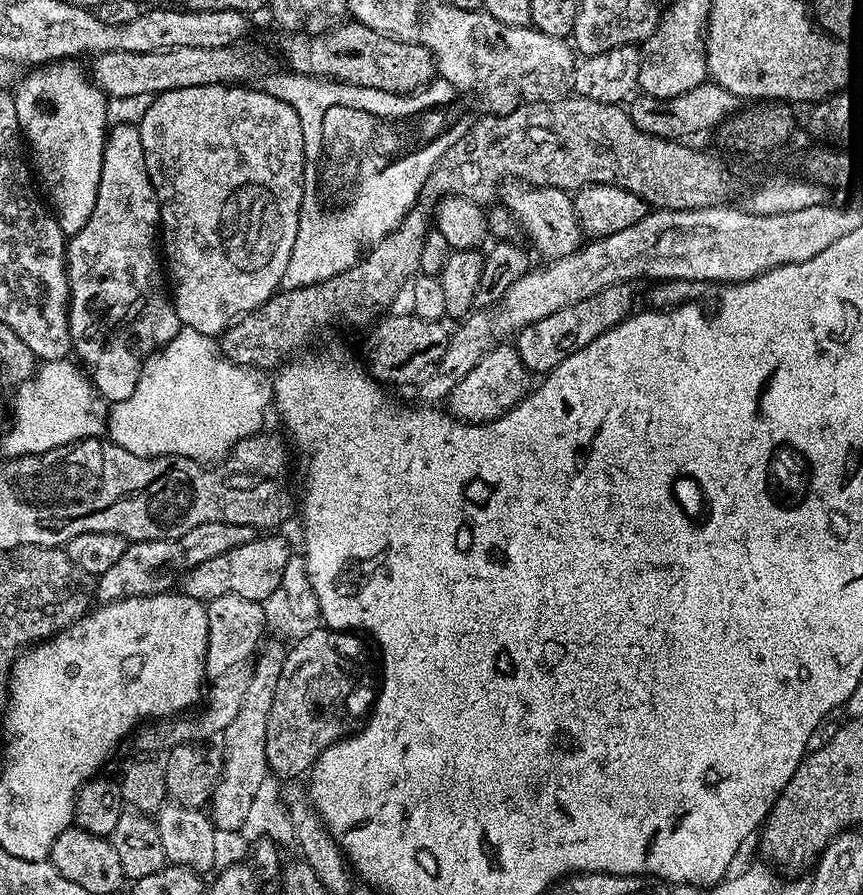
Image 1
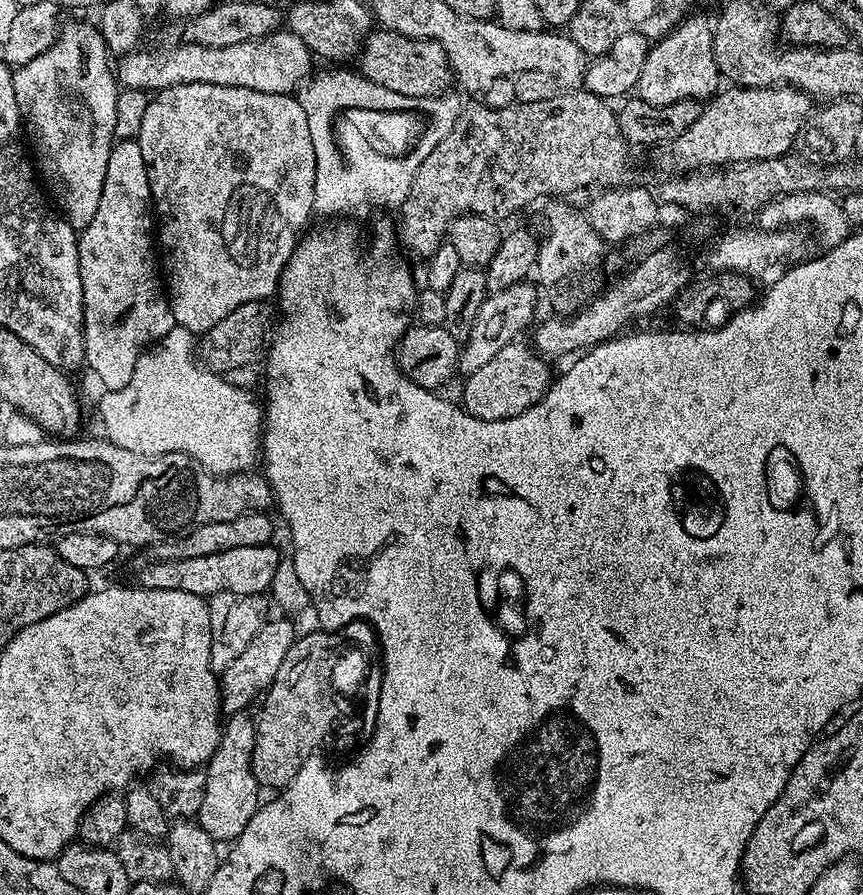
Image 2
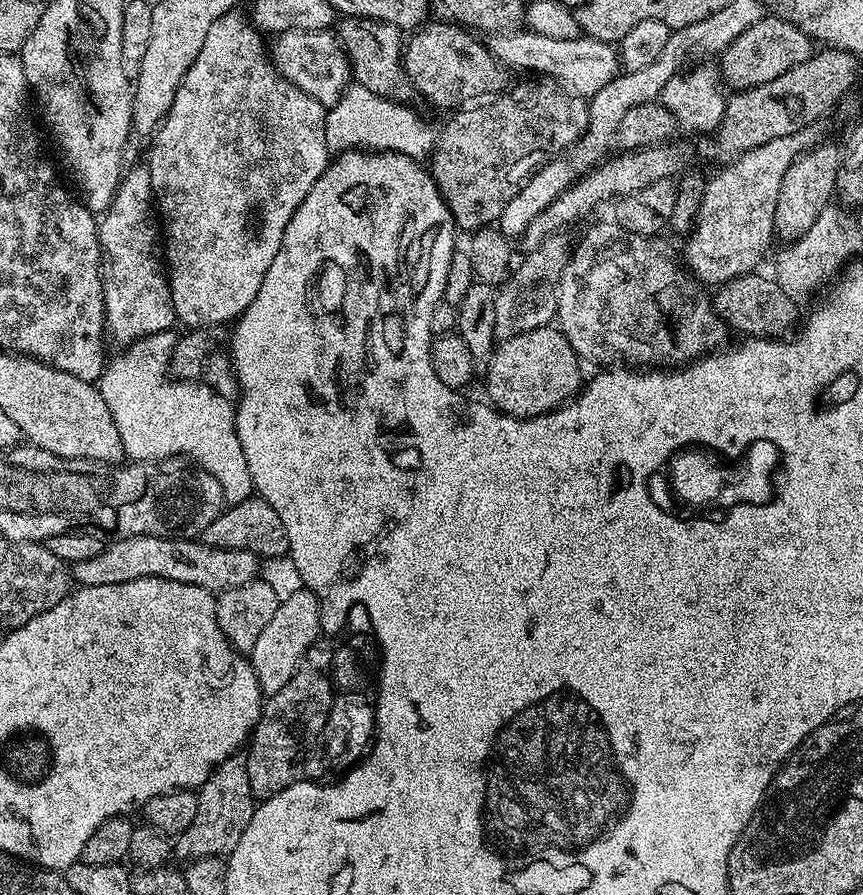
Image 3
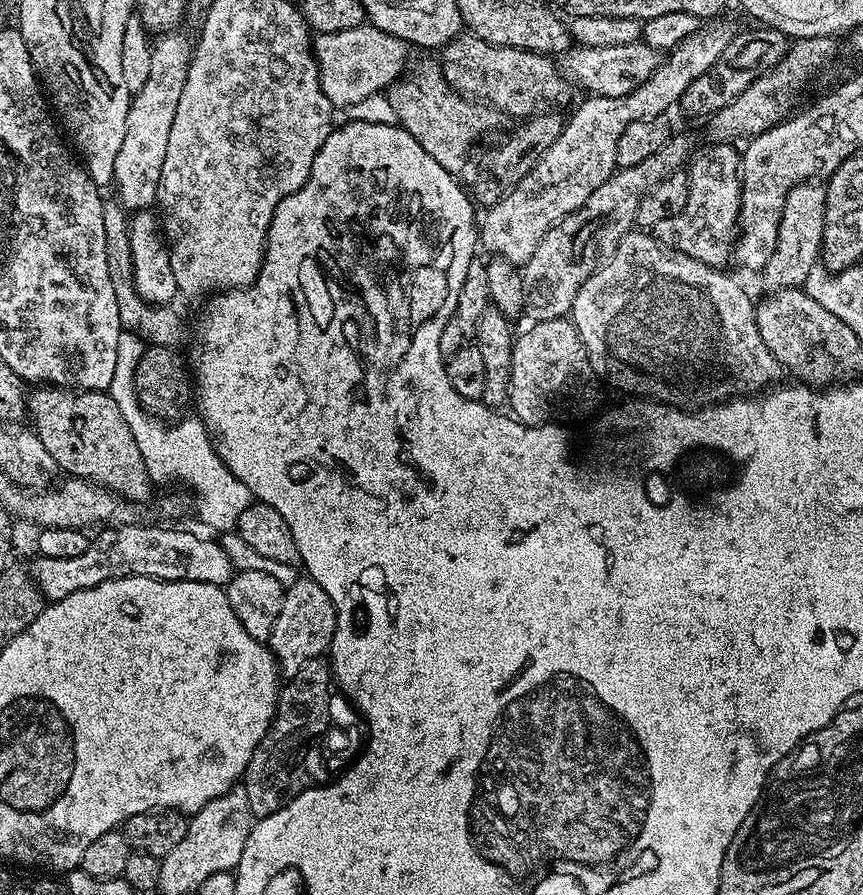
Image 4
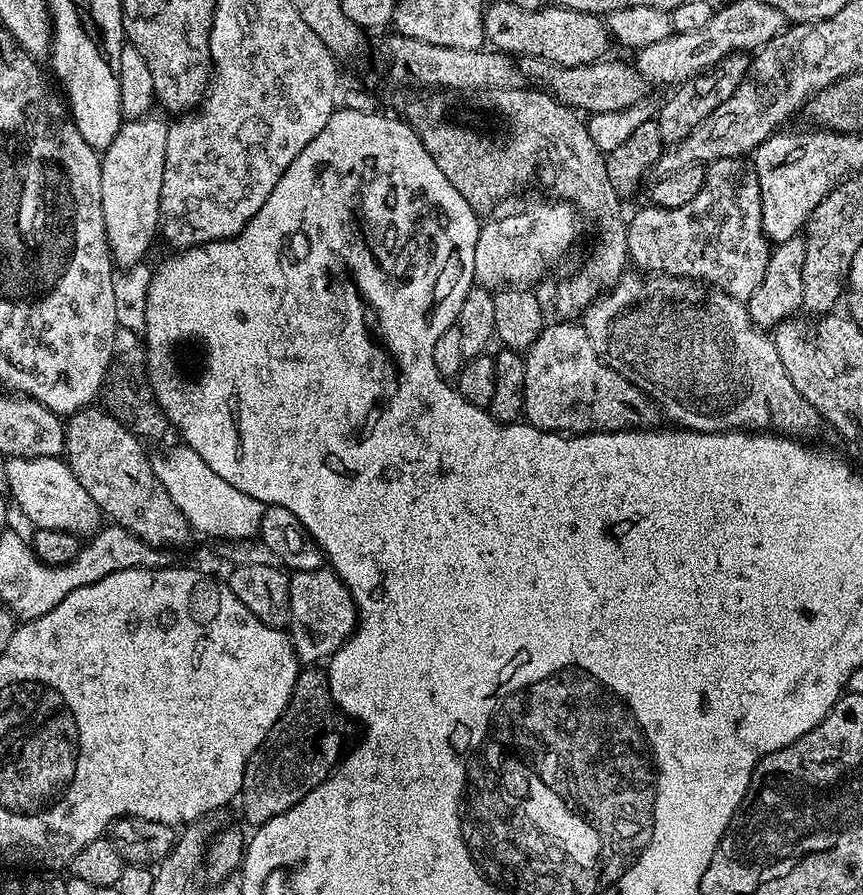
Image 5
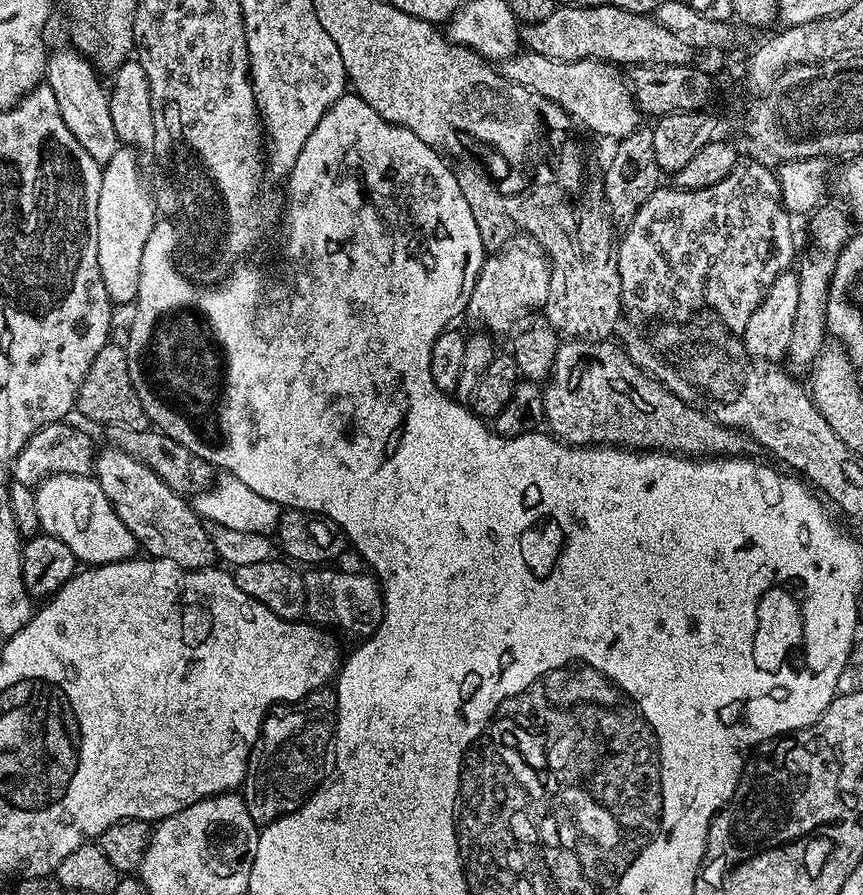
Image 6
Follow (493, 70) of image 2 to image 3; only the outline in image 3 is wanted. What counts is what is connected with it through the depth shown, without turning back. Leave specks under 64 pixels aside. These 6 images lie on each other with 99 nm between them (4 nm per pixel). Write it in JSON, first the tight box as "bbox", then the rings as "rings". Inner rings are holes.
{"bbox":[490,30,620,98],"rings":[[[517,30],[497,35],[493,40],[496,41],[491,41],[490,51],[505,69],[525,68],[528,72],[541,72],[557,80],[563,91],[585,98],[602,90],[620,70],[617,49],[598,39],[581,36],[572,40],[557,40],[531,30]]]}

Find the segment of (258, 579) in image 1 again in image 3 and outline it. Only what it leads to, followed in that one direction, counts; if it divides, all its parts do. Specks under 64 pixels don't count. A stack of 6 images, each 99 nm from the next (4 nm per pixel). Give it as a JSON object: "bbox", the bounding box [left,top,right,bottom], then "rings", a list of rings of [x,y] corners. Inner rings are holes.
{"bbox":[70,536,261,594],"rings":[[[131,536],[105,543],[104,549],[86,562],[71,565],[70,572],[79,587],[114,586],[138,578],[166,578],[202,586],[213,594],[230,592],[234,586],[246,586],[257,579],[261,561],[252,552],[237,548],[211,548],[199,539],[172,540],[168,536]]]}

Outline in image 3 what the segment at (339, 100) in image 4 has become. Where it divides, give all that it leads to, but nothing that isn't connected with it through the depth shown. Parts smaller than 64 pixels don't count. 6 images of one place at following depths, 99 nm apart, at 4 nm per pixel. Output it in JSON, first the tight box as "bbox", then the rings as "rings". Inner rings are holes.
{"bbox":[270,30,353,109],"rings":[[[290,30],[279,33],[273,40],[276,41],[273,44],[271,41],[270,56],[280,75],[298,86],[298,90],[310,94],[325,109],[335,107],[353,79],[352,63],[339,39],[328,30]]]}

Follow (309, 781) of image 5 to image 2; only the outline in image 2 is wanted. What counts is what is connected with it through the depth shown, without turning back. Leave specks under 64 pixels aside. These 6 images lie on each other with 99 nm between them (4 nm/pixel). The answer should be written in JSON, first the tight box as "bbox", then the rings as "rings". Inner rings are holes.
{"bbox":[252,630,336,790],"rings":[[[315,630],[297,635],[293,640],[274,682],[263,697],[264,705],[260,713],[256,712],[256,741],[252,768],[259,787],[283,790],[295,775],[314,746],[326,739],[326,732],[332,730],[333,715],[336,710],[336,692],[334,684],[333,653],[328,652],[329,633]]]}

